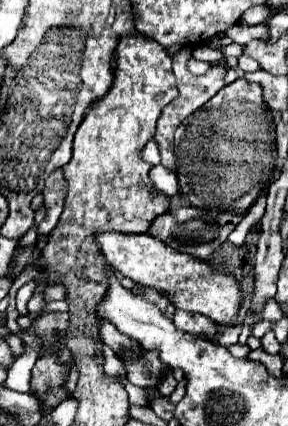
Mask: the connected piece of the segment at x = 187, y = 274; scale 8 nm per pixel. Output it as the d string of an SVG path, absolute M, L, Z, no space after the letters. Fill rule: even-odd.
M100 233L96 235L96 241L100 243L102 253L116 271L144 287L154 287L164 295L168 293L176 309L208 315L216 325L236 325L238 309L242 307L242 287L238 285L234 275L220 273L208 261L180 253L150 235Z

